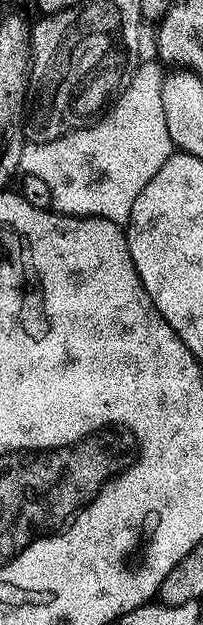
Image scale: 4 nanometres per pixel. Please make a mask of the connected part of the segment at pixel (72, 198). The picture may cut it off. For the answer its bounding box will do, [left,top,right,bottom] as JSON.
[19,62,173,226]

